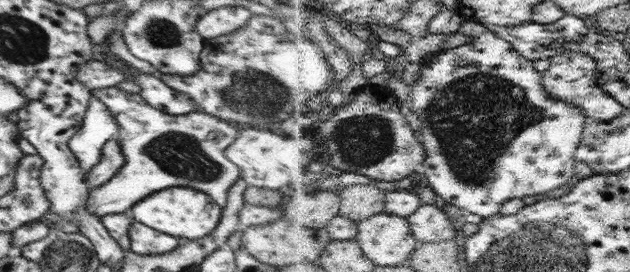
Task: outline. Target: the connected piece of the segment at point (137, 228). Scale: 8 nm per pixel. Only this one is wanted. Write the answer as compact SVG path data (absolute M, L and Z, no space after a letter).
M133 221L127 234L130 239L130 250L139 255L170 253L180 246L178 237L151 229L138 221Z

